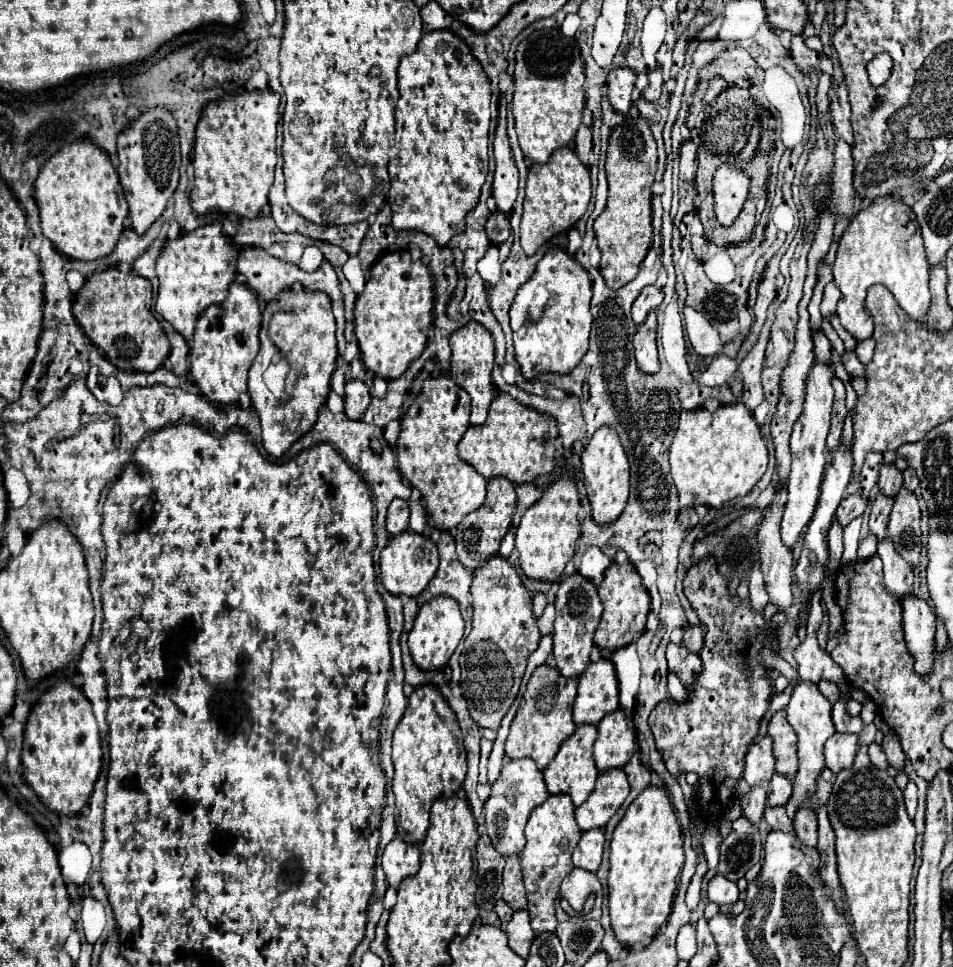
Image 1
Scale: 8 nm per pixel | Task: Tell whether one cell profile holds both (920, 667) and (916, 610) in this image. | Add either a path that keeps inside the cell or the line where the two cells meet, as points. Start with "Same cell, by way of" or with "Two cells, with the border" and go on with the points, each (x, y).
Same cell, by way of (922, 646)

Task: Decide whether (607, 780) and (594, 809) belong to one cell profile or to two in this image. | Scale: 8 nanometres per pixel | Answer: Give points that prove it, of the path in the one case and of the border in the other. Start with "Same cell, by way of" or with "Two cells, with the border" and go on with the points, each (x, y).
Same cell, by way of (594, 808)

